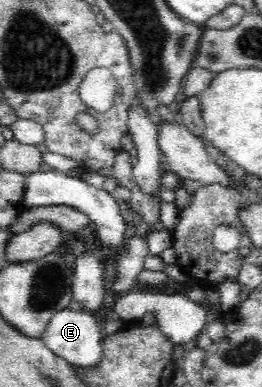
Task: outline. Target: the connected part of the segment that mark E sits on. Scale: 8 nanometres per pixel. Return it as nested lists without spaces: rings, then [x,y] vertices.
[[[76,305],[68,306],[51,316],[48,326],[39,336],[46,346],[62,359],[68,361],[74,367],[88,368],[96,366],[103,355],[102,328],[98,326],[92,312],[84,310]]]

